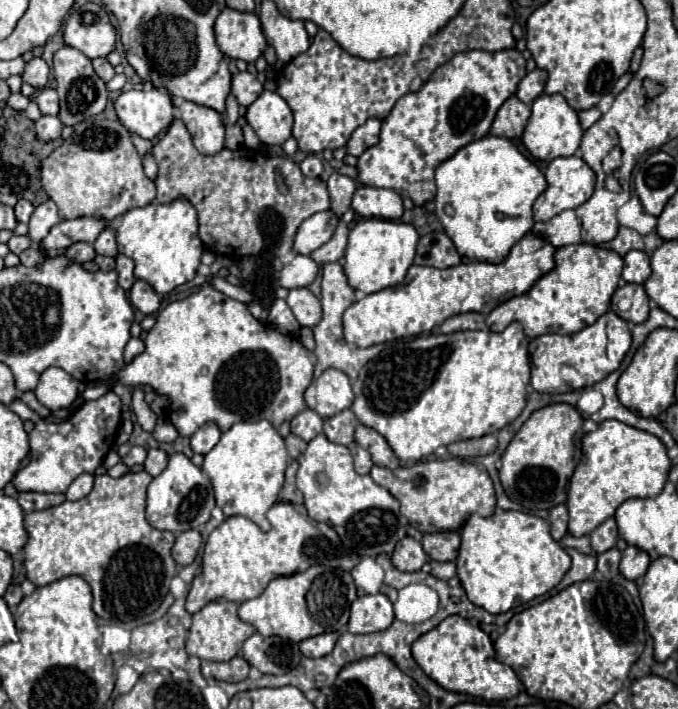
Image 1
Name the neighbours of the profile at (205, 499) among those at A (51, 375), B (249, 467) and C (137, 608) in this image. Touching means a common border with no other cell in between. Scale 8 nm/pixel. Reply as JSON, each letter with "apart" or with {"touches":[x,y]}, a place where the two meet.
{"A":"apart","B":{"touches":[211,485]},"C":{"touches":[145,513]}}

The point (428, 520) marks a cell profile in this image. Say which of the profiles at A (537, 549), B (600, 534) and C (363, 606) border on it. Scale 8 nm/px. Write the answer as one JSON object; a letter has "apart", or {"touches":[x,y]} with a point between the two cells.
{"A":{"touches":[479,514]},"B":"apart","C":"apart"}

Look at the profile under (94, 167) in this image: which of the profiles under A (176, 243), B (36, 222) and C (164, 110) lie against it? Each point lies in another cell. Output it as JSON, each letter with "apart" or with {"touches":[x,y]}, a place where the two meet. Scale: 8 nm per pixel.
{"A":{"touches":[135,207]},"B":{"touches":[56,207]},"C":{"touches":[124,126]}}

